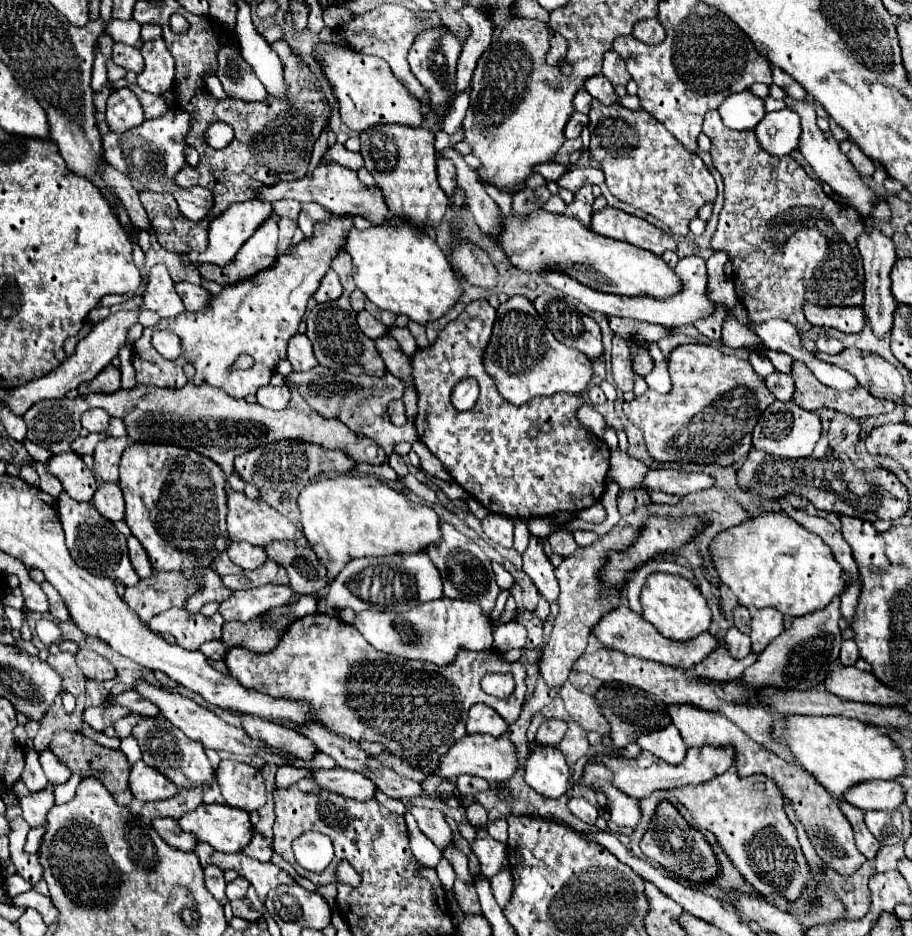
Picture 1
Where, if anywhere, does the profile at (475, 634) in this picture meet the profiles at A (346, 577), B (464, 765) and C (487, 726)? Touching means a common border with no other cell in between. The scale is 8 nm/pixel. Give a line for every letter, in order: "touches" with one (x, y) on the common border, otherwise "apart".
A: touches (399, 612)
B: apart
C: apart

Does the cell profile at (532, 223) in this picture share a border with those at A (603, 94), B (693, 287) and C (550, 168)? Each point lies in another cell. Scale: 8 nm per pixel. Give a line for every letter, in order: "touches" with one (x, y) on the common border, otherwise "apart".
A: apart
B: touches (615, 293)
C: apart

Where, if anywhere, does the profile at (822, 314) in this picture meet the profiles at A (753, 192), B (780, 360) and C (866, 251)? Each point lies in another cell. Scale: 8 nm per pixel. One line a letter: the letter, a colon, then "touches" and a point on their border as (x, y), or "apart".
A: touches (824, 307)
B: apart
C: touches (864, 313)

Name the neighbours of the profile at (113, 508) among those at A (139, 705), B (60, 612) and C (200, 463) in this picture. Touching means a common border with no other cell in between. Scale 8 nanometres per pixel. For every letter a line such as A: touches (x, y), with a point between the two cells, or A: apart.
A: apart
B: apart
C: touches (123, 499)

